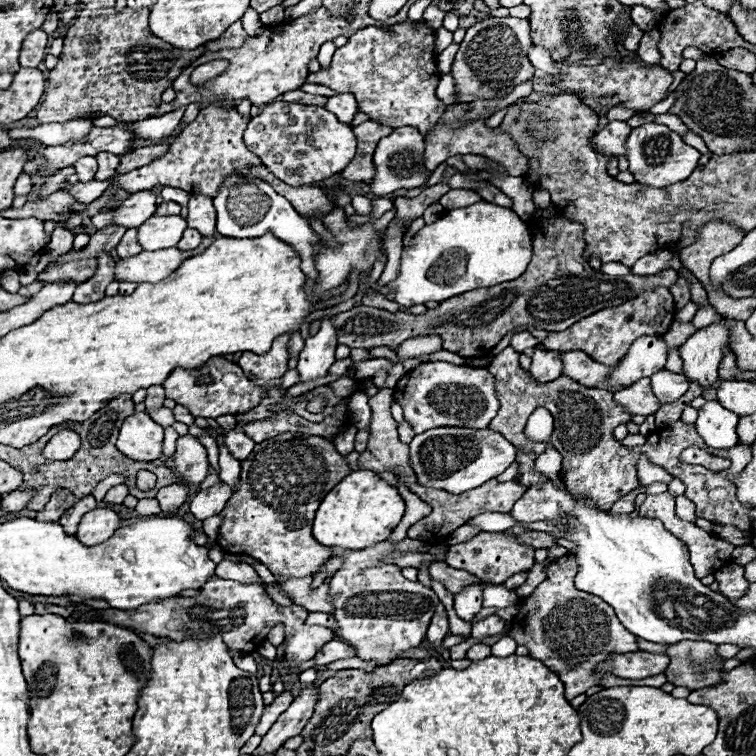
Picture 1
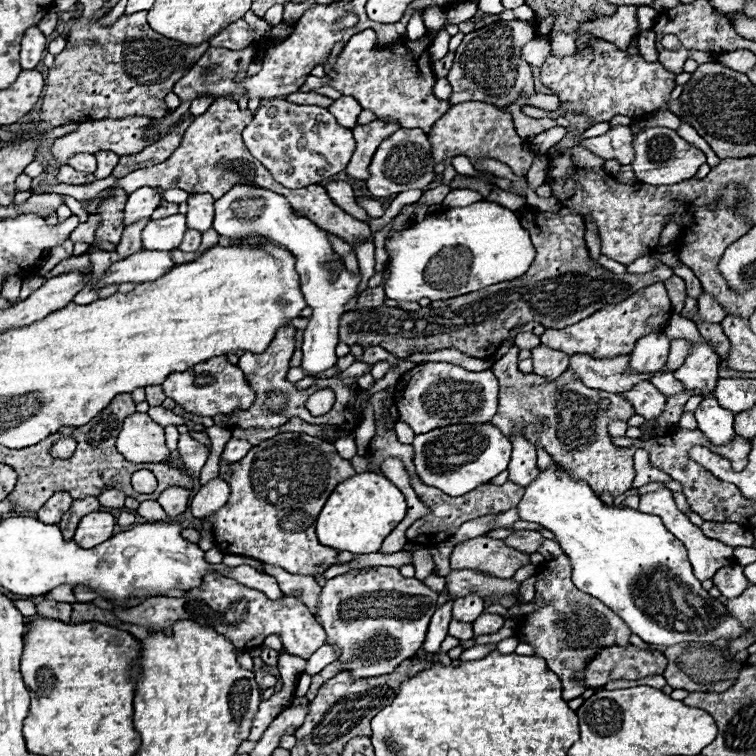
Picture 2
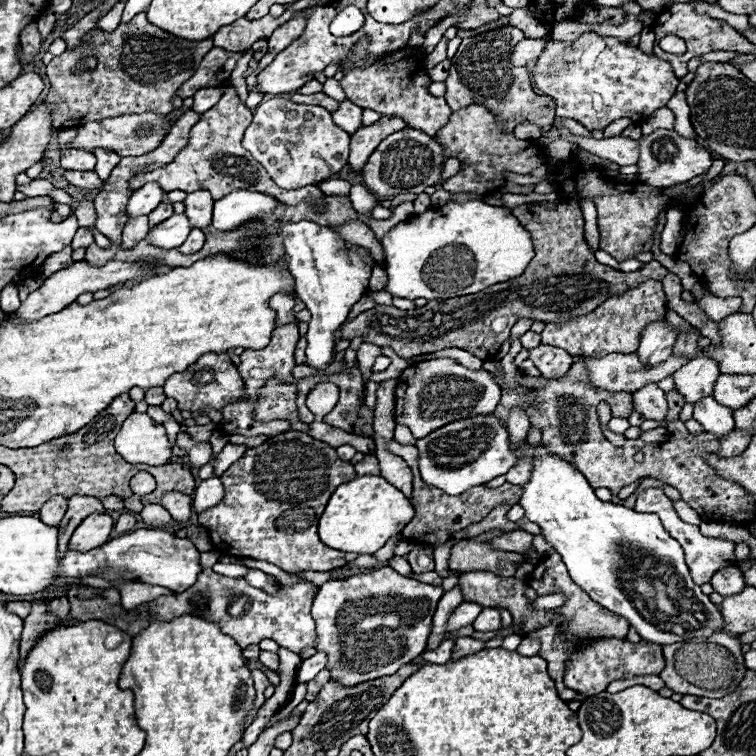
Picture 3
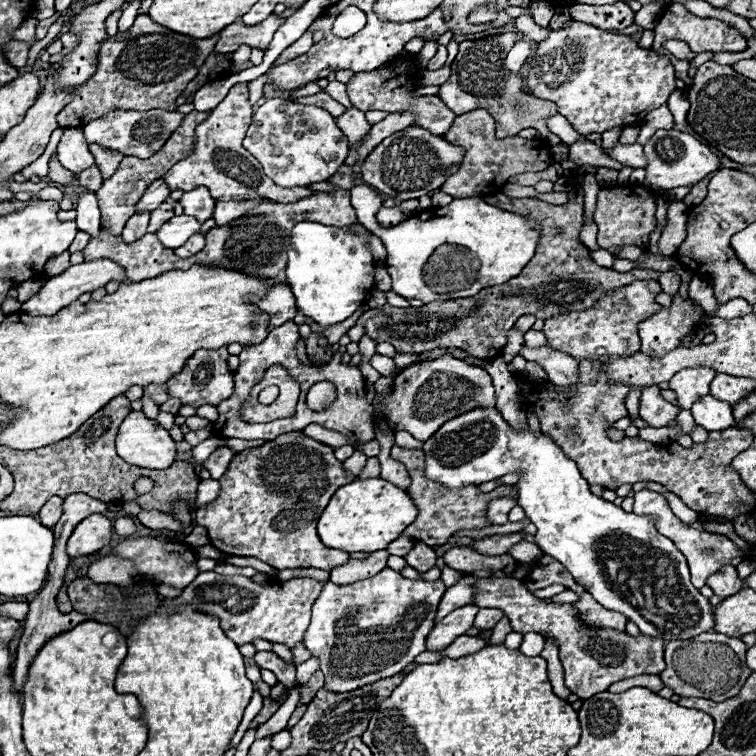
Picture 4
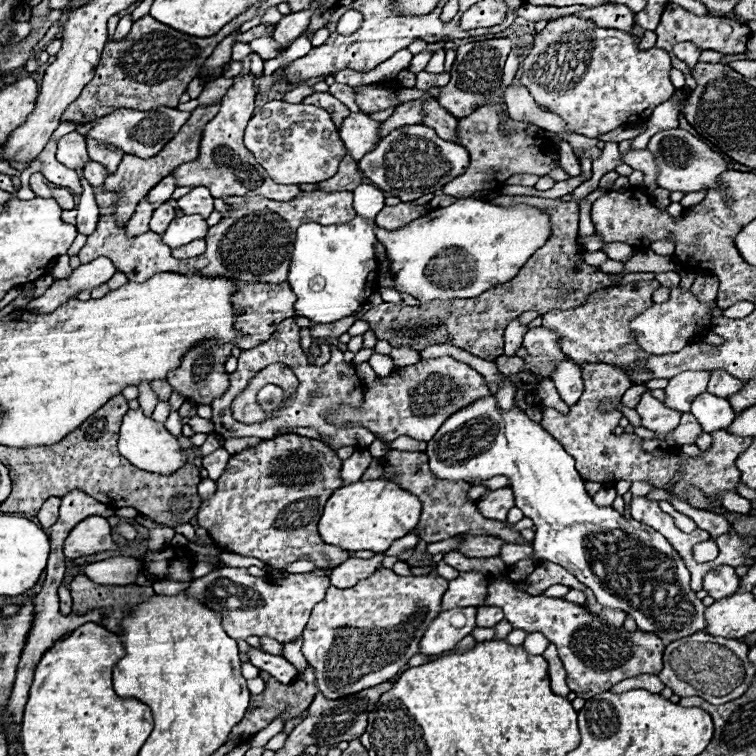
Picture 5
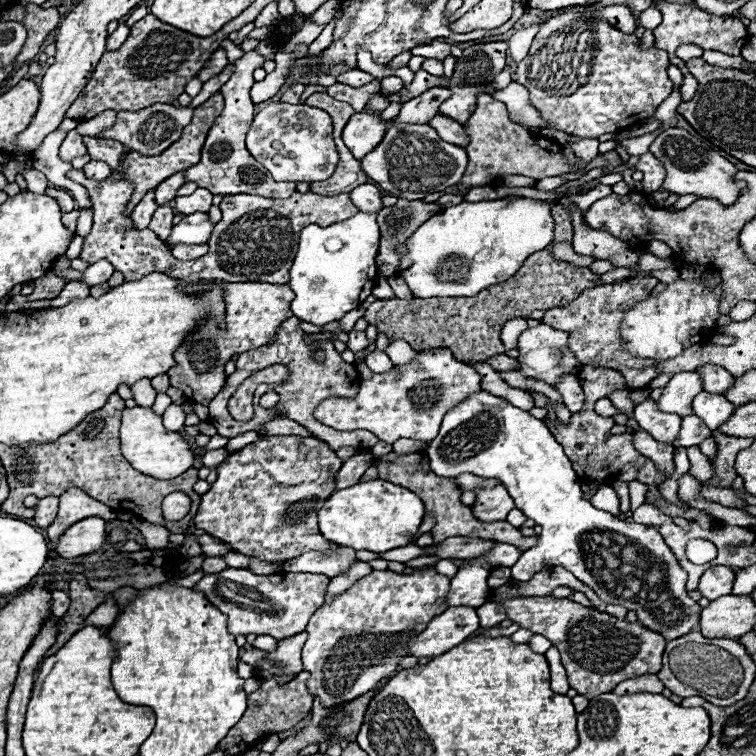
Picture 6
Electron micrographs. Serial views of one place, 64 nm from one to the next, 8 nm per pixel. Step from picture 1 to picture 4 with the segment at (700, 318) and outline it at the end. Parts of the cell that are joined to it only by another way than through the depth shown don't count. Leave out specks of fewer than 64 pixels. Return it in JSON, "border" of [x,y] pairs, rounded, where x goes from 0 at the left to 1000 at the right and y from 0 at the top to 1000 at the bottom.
{"border":[[[966,397],[963,402],[952,402],[947,410],[947,418],[952,421],[979,421],[995,413],[995,405],[987,397]]]}

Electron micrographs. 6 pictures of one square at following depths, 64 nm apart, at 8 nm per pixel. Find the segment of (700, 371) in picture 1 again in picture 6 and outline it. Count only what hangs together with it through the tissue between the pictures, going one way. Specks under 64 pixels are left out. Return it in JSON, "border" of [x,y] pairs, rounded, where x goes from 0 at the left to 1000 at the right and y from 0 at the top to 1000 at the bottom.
{"border":[[[897,492],[878,511],[876,524],[870,529],[870,540],[876,545],[889,545],[897,550],[915,550],[915,526],[929,519],[929,505],[921,492]]]}

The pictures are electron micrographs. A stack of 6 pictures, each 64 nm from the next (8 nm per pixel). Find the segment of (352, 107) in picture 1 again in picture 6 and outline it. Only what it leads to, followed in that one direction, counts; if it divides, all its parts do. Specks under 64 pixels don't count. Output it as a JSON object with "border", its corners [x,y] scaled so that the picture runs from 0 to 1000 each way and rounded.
{"border":[[[476,148],[460,159],[452,183],[463,201],[468,204],[468,209],[479,212],[487,201],[492,201],[492,196],[497,196],[497,190],[503,190],[511,169],[513,164],[503,153]]]}

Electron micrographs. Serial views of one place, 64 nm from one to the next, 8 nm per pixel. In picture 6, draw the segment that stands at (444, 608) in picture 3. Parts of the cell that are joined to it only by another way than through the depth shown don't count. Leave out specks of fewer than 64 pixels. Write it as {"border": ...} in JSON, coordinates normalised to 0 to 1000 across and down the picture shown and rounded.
{"border":[[[656,720],[651,730],[640,730],[640,735],[630,735],[624,741],[614,741],[614,749],[598,765],[598,775],[593,783],[593,802],[638,802],[646,796],[646,759],[659,749],[677,749],[688,738],[688,728],[675,720]]]}

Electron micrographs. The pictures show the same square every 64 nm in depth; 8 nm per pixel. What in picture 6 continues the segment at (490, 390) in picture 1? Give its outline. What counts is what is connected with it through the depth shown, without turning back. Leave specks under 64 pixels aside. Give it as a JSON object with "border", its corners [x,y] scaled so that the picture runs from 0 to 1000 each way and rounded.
{"border":[[[590,460],[561,463],[534,484],[519,484],[516,492],[476,503],[476,516],[468,526],[426,529],[415,550],[442,569],[489,569],[513,587],[526,579],[571,585],[587,548],[630,516],[635,516],[635,495],[624,484],[601,476]]]}

